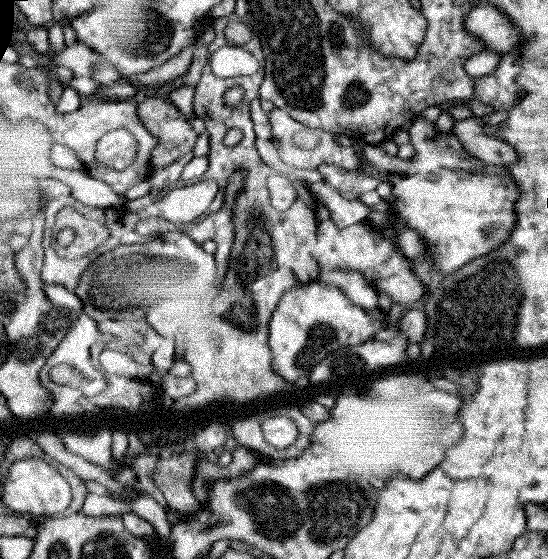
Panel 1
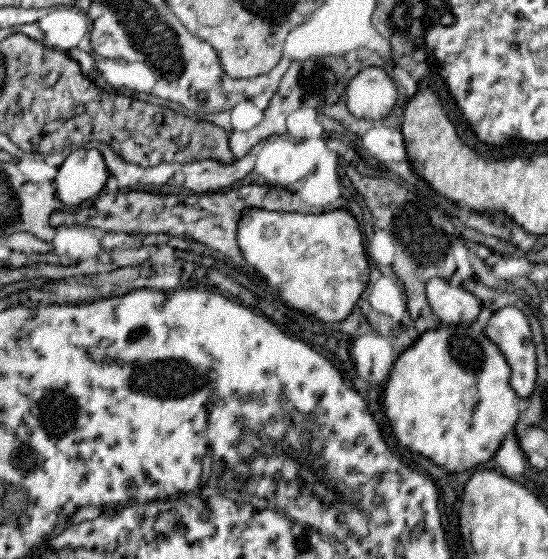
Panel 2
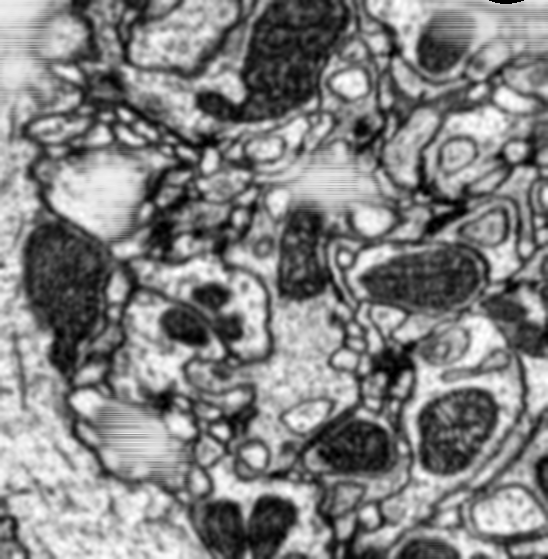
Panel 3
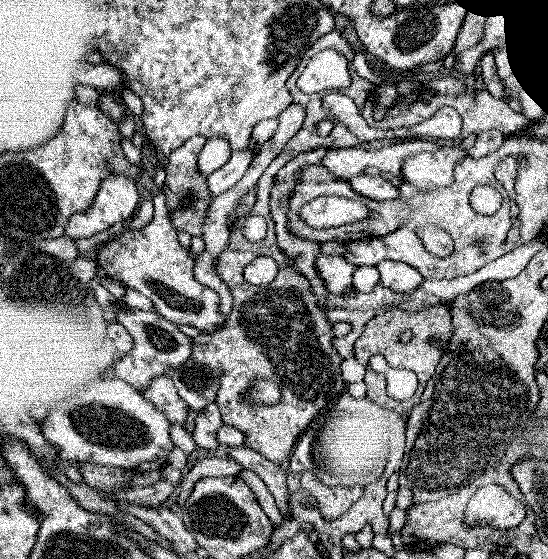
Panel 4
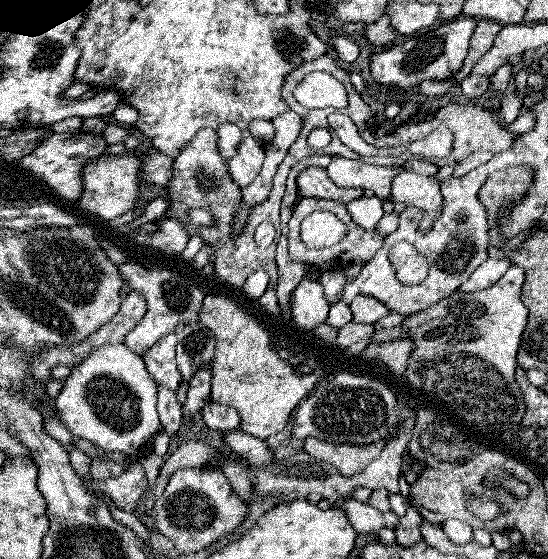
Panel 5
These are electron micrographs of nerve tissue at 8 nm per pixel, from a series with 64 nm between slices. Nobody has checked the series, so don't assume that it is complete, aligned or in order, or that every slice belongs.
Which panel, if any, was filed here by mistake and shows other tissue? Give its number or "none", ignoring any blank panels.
2

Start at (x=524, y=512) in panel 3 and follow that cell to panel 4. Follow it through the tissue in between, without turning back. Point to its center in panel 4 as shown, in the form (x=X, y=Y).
(x=491, y=505)

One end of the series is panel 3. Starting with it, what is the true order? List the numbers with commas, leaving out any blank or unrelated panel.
3, 1, 4, 5

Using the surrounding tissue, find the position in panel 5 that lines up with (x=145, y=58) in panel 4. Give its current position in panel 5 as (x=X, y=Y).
(x=135, y=75)

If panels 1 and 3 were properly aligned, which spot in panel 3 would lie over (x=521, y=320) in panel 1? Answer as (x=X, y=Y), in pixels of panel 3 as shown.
(x=18, y=275)

